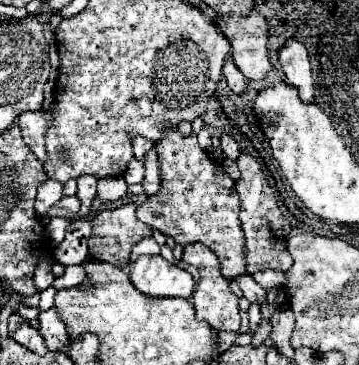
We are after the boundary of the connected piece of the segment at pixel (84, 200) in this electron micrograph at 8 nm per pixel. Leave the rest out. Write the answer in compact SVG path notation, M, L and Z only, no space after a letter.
M82 175L78 177L78 193L76 197L80 199L80 211L74 219L86 219L92 213L92 201L96 197L96 177L92 175Z

